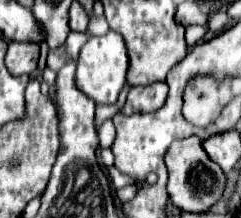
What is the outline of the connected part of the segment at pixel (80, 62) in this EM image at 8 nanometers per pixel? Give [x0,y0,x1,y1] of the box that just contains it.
[75,30,129,104]

